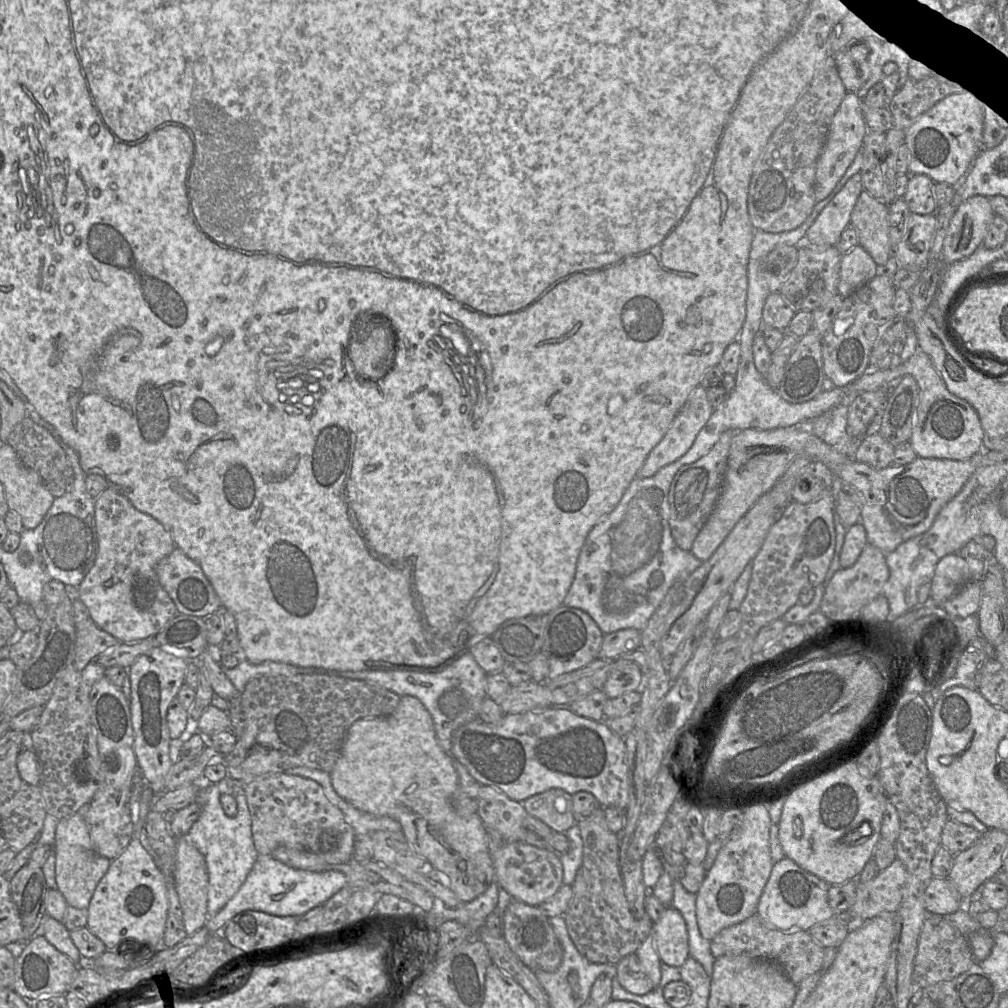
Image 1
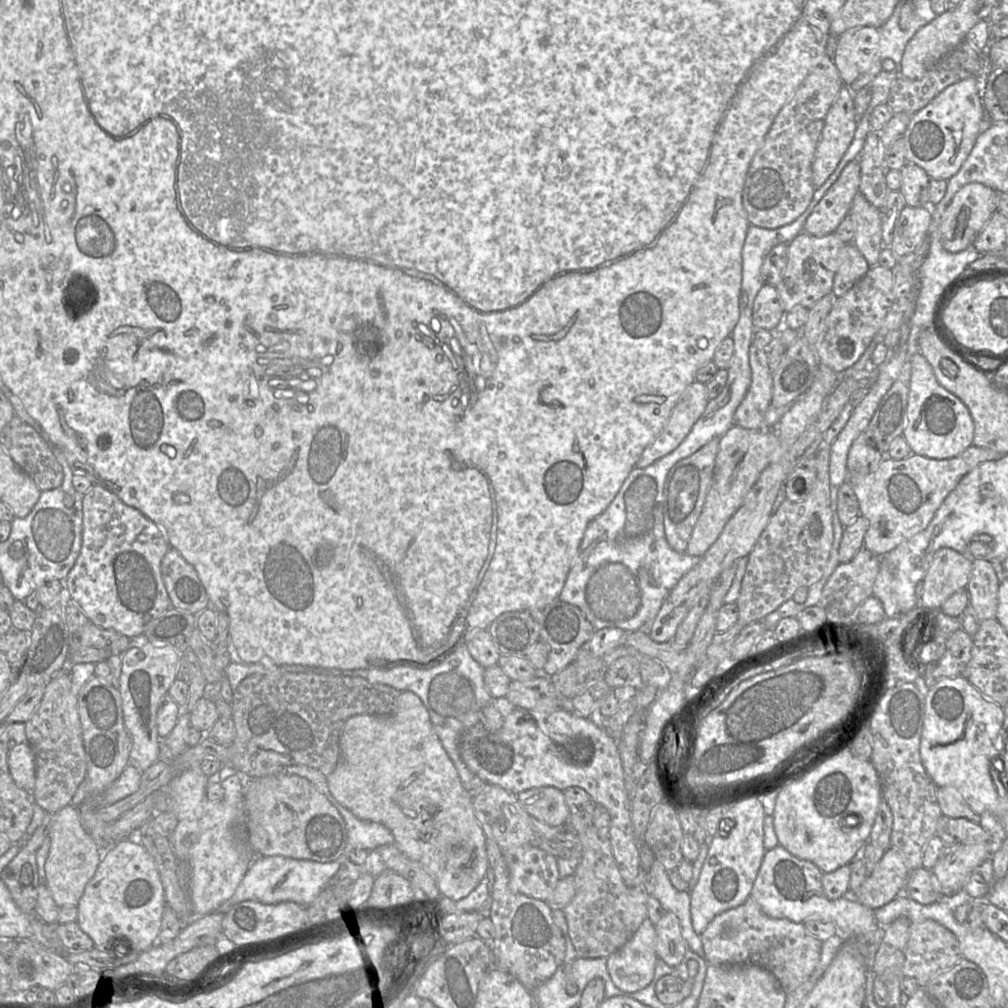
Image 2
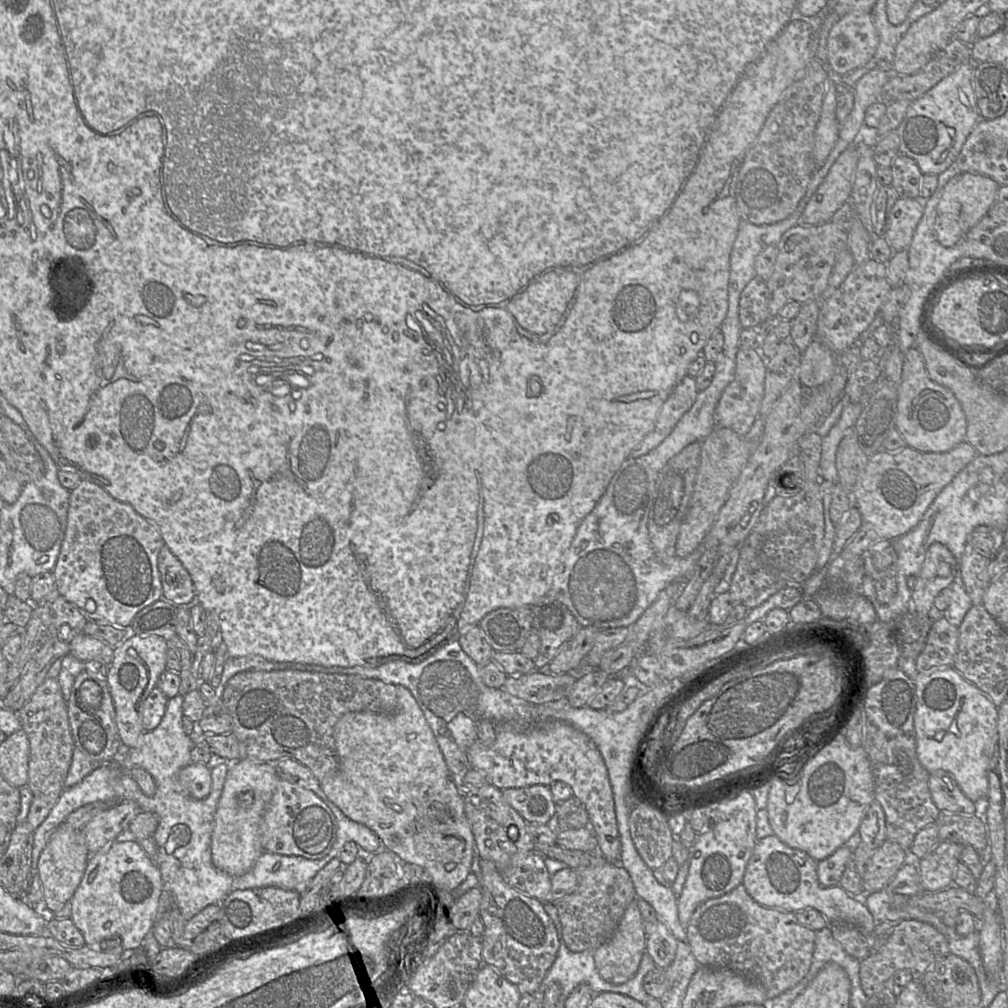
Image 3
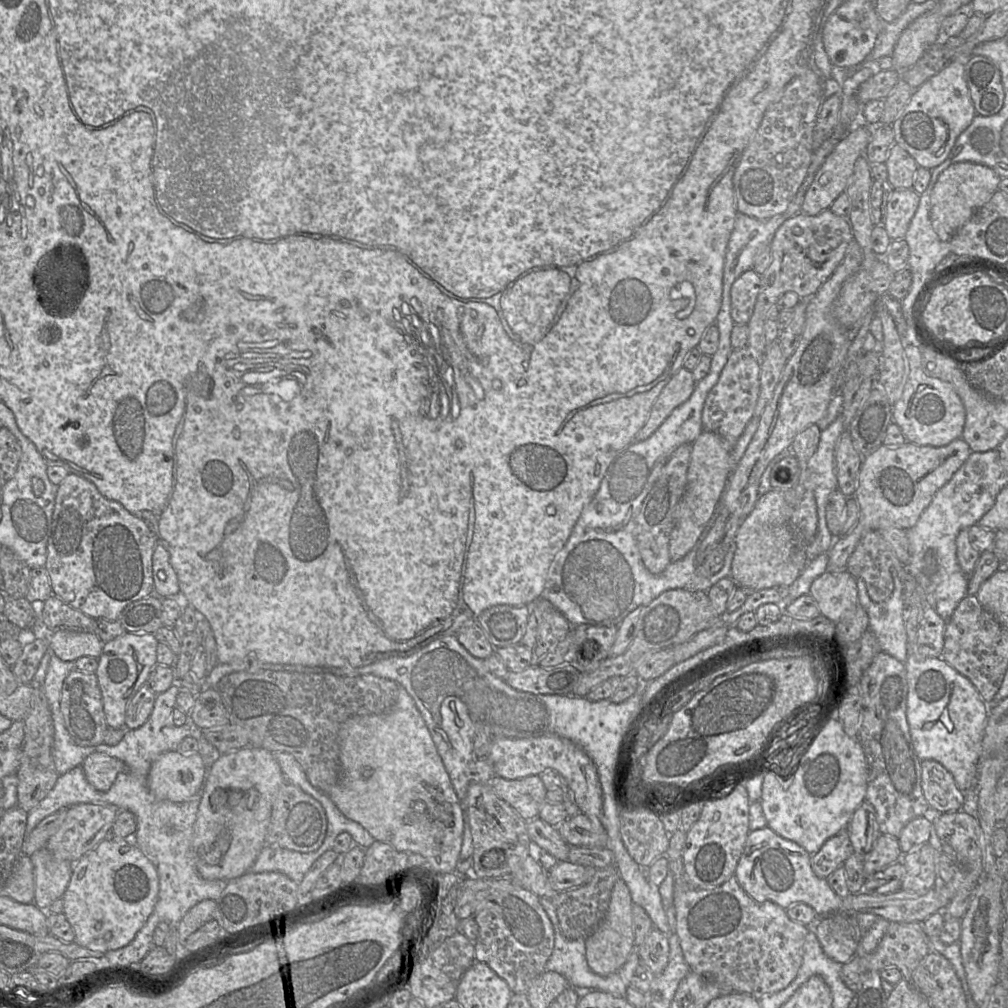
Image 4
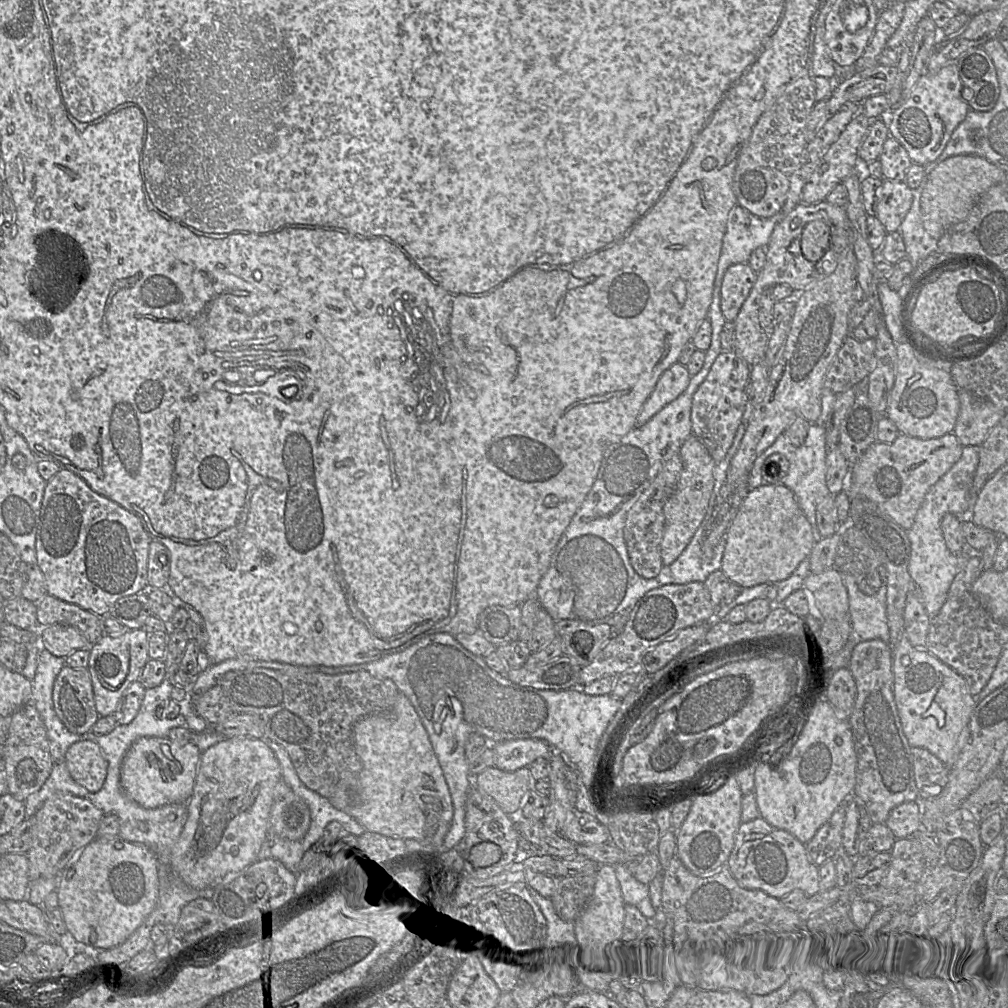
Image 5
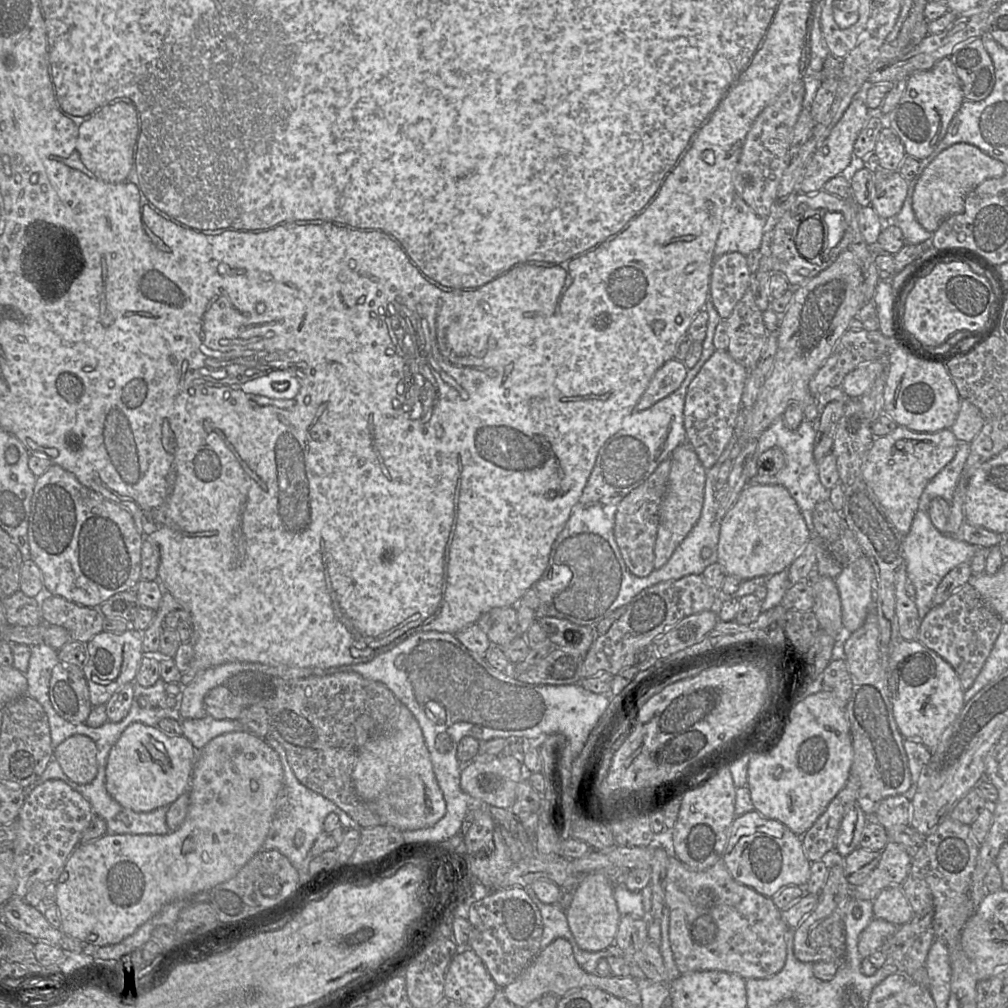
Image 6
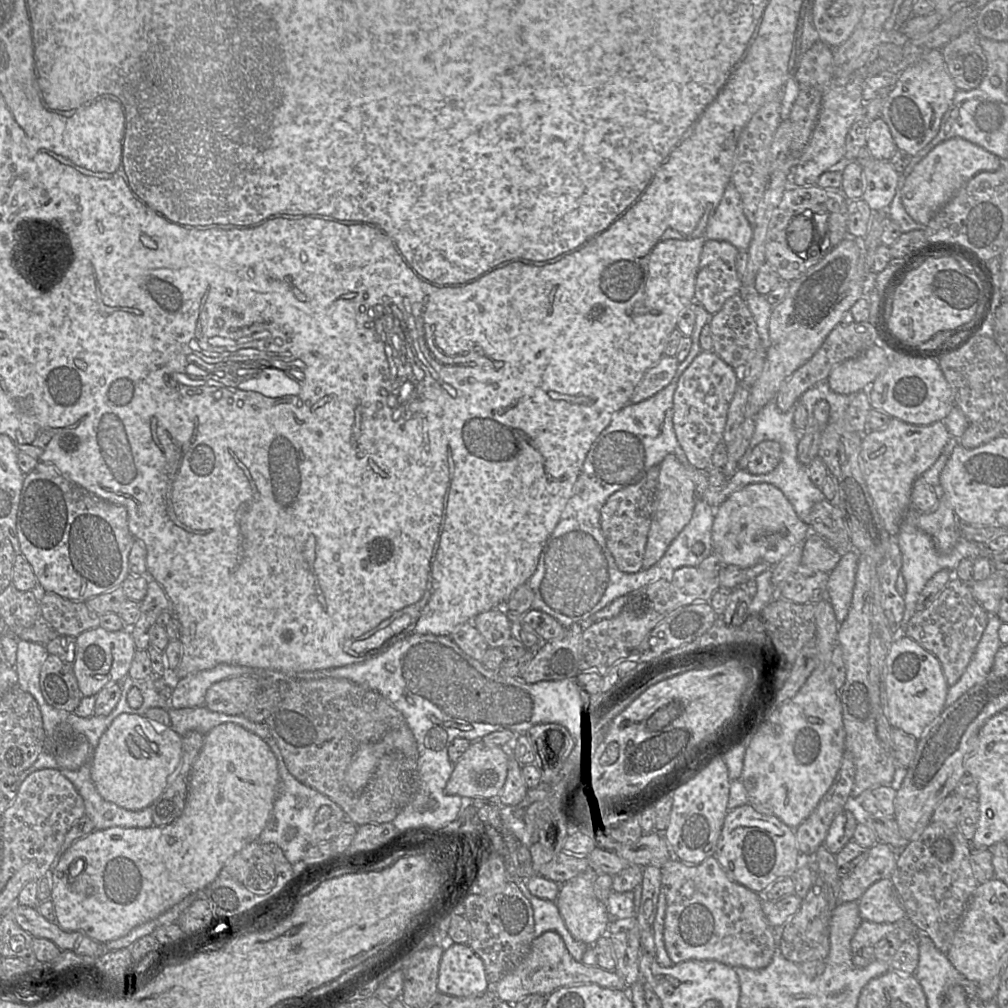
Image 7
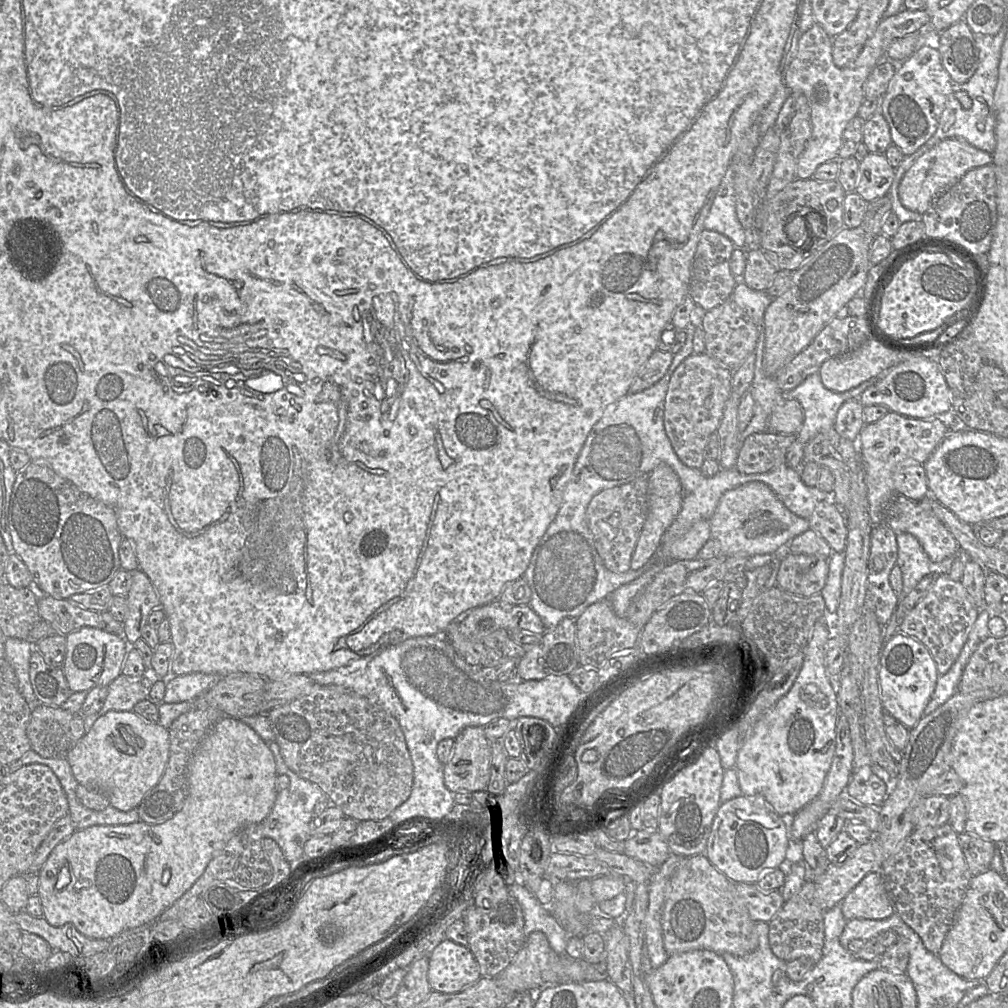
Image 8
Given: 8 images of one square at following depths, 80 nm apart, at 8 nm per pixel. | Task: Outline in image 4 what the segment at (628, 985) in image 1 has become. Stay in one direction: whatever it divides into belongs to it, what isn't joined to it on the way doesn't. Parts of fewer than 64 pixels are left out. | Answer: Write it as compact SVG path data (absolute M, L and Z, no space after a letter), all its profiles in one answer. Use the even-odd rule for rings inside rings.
M622 879L615 883L608 910L597 929L585 939L586 960L589 967L597 974L607 976L618 971L634 950L634 931L632 902L629 888Z

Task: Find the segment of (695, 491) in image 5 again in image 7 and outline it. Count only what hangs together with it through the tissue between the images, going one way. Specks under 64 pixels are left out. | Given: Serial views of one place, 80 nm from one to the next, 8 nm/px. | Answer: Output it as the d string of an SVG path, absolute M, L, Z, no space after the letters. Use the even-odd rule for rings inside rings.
M667 455L659 468L651 525L643 557L643 570L650 568L663 557L671 542L691 520L697 501L695 484L675 455Z

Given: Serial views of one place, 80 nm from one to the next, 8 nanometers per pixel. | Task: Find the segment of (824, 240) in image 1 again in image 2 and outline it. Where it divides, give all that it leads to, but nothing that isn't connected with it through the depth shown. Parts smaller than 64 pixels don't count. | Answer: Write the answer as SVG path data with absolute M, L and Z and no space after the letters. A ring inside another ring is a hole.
M859 159L852 160L843 168L807 218L805 232L816 237L835 233L839 224L850 213L860 182Z

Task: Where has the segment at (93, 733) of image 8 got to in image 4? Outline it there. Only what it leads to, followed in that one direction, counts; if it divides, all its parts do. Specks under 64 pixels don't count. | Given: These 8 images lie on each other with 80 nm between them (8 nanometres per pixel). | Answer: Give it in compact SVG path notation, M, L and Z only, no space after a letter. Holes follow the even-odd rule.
M169 751L154 760L147 784L159 799L183 802L201 793L206 776L207 766L199 753Z

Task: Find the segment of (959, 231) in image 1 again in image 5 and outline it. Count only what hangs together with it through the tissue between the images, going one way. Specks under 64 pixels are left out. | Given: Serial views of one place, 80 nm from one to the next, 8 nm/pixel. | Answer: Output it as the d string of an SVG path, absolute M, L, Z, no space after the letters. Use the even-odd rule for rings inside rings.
M973 155L952 156L939 163L927 176L920 198L923 227L939 240L952 225L964 220L979 197L993 185L1002 182L1006 172L987 160Z

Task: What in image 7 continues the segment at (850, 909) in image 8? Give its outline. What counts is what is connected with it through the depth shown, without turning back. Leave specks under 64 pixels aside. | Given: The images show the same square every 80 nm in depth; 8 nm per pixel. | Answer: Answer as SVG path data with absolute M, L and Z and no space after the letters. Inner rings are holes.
M890 879L872 884L857 902L859 915L866 921L894 923L906 917Z

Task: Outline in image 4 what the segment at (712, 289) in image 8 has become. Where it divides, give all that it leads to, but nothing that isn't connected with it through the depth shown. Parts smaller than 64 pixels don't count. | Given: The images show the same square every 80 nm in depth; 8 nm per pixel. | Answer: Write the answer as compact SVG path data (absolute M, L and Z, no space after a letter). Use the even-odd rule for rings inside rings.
M753 269L742 273L731 287L731 317L735 324L746 325L761 290L761 277Z

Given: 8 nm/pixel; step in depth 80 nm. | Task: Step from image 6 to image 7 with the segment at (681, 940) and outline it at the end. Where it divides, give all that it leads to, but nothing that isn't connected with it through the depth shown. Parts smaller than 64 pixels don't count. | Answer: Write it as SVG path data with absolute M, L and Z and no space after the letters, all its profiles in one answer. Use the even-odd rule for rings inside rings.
M714 856L699 864L686 864L671 857L661 868L661 890L665 894L663 941L673 964L690 960L714 960L732 968L762 969L772 961L776 944L773 927L762 910L763 896L731 880Z

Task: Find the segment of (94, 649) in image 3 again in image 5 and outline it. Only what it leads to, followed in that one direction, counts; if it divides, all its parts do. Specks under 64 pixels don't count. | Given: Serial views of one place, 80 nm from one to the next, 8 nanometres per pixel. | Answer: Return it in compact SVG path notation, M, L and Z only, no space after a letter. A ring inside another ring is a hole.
M54 624L40 628L43 647L55 656L65 659L77 650L90 651L90 643L77 629L71 626Z

